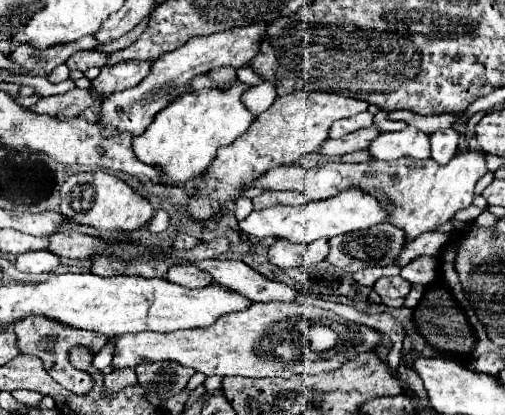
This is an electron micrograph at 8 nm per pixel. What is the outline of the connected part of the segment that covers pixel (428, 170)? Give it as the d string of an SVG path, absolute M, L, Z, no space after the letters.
M464 152L456 154L446 166L438 166L430 160L398 158L392 162L368 160L362 164L340 164L326 162L316 168L304 170L298 164L278 166L268 170L260 180L252 182L250 188L258 186L264 190L294 190L302 192L308 200L328 200L342 190L358 188L372 194L380 206L388 212L388 222L404 232L404 242L412 242L424 232L434 232L440 224L452 220L452 216L472 204L474 186L478 178L488 172L484 152Z

